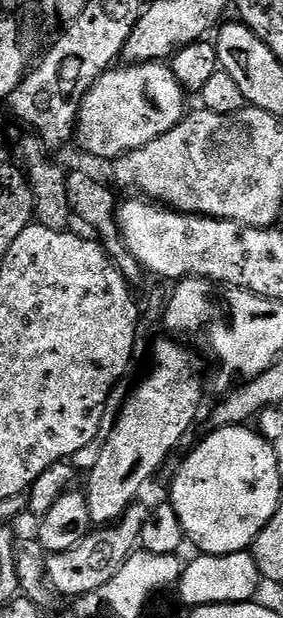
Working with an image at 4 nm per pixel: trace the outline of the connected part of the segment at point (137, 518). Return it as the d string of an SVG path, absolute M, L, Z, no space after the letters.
M132 505L119 522L93 529L88 537L76 545L75 550L63 550L60 554L47 555L47 582L61 599L64 597L75 600L84 594L99 592L118 575L119 569L141 545L140 537L150 510L149 507L140 505Z

